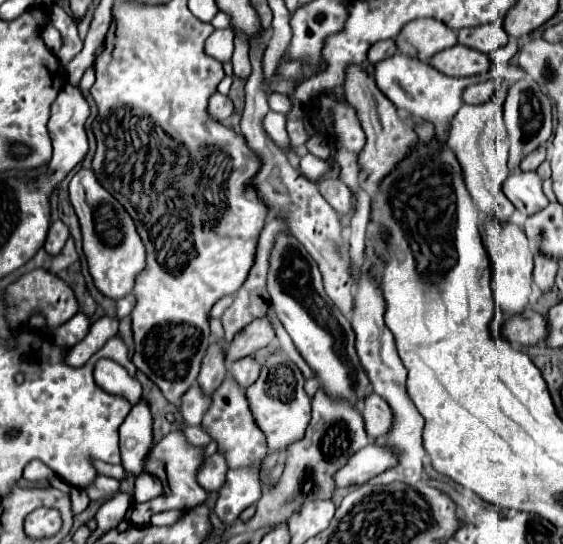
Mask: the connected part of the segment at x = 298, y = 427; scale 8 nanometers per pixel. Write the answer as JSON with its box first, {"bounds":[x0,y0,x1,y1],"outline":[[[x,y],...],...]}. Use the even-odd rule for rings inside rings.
{"bounds":[245,351,311,451],"outline":[[[277,351],[261,363],[259,379],[251,387],[247,387],[245,393],[249,399],[249,409],[253,413],[257,427],[261,427],[267,439],[269,451],[283,451],[289,443],[303,437],[307,423],[311,419],[309,415],[311,399],[307,397],[303,383],[305,383],[305,377],[299,371],[299,367],[283,351]]]}

